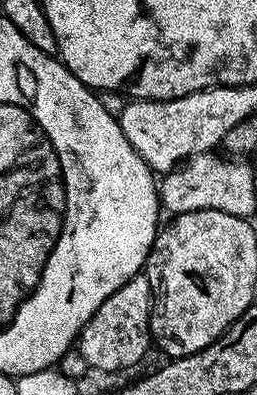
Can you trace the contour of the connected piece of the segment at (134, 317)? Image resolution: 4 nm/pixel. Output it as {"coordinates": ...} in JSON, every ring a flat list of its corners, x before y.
{"coordinates":[[139,272,129,278,123,286,116,288,94,315,76,339,76,352,84,356,87,367,94,370,126,370,134,366,149,350,150,313,154,303,155,287,145,273]]}

